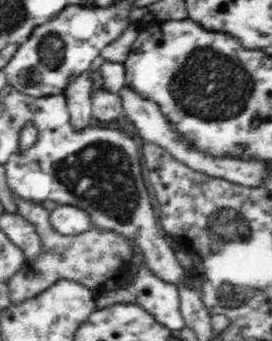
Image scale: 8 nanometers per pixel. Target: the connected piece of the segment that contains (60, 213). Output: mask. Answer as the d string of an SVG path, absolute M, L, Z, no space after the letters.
M77 204L58 205L49 216L51 228L61 235L79 235L92 227L92 215Z

